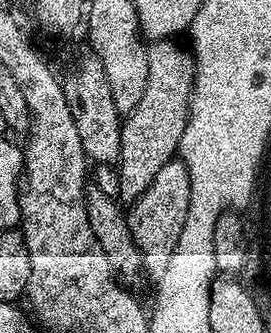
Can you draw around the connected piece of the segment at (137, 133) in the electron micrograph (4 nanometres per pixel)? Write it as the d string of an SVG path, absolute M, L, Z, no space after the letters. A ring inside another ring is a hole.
M177 39L154 41L148 46L147 87L143 99L135 111L131 111L121 123L121 146L115 168L119 175L120 200L136 201L151 185L151 179L159 175L163 163L174 160L181 148L181 140L189 122L189 101L193 97L193 80L197 74L197 62L192 52L181 46Z

